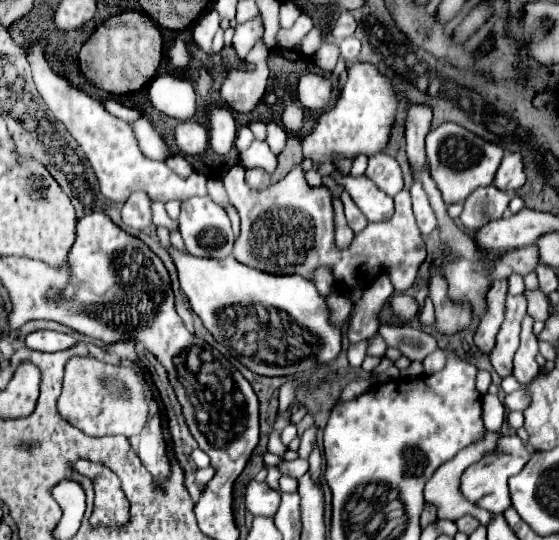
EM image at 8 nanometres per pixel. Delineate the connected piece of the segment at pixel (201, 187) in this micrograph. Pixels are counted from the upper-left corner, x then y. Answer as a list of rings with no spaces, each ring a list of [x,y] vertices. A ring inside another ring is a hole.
[[[32,44],[26,52],[26,58],[32,66],[32,76],[34,76],[40,96],[44,98],[48,108],[54,112],[54,116],[60,122],[64,122],[68,132],[76,138],[76,142],[84,150],[90,166],[94,168],[98,176],[100,192],[108,200],[126,202],[128,196],[136,190],[144,190],[152,200],[160,200],[160,202],[170,202],[170,200],[184,202],[193,196],[206,196],[208,181],[206,176],[192,172],[188,178],[180,178],[164,162],[148,160],[140,152],[136,138],[132,136],[132,128],[128,128],[128,122],[118,120],[112,114],[104,112],[104,106],[98,100],[90,98],[82,90],[74,88],[68,80],[54,74],[44,58],[44,48],[40,44]]]

